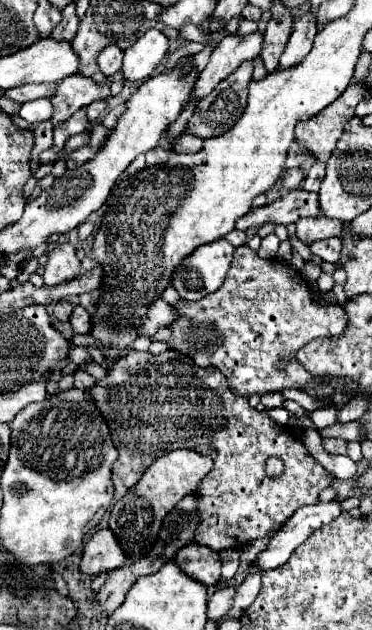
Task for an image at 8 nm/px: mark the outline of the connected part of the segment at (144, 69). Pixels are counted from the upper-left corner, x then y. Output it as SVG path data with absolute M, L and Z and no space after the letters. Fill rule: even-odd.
M161 30L145 32L137 42L133 42L123 56L123 78L125 80L145 80L157 68L157 64L167 54L169 40Z

